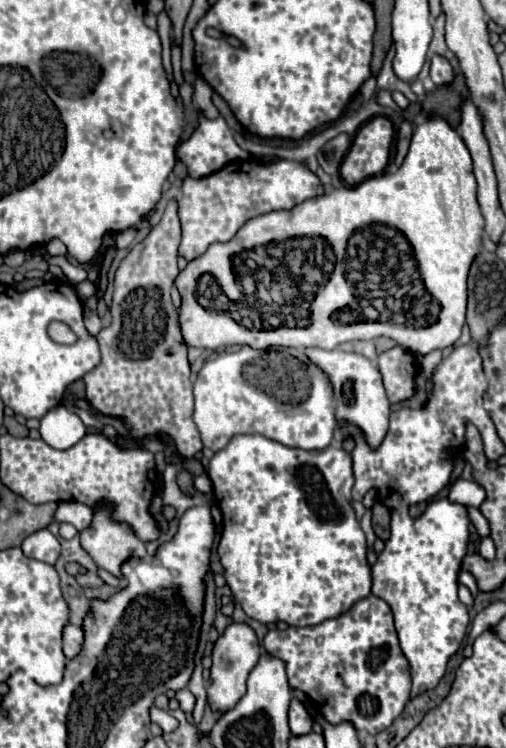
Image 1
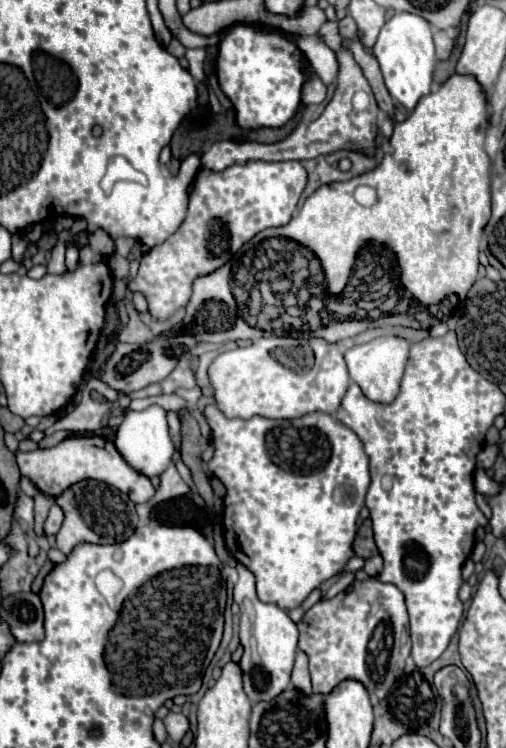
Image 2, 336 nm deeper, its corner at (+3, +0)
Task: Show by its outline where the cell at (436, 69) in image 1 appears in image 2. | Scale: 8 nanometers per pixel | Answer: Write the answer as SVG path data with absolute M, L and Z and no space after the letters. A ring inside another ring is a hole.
M444 30L434 32L434 44L436 44L436 56L440 60L446 60L450 56L450 50L452 50L452 40L446 36Z

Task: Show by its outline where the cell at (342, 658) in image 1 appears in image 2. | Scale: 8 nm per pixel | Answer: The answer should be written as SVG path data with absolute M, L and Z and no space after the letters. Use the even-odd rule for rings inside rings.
M378 578L356 580L334 598L316 602L298 622L298 628L300 628L298 648L304 650L310 658L312 690L320 694L328 694L336 684L340 684L340 680L354 678L360 680L370 690L374 702L382 700L390 692L392 684L398 680L400 672L404 670L406 656L410 656L410 630L404 594L394 584L384 584Z

